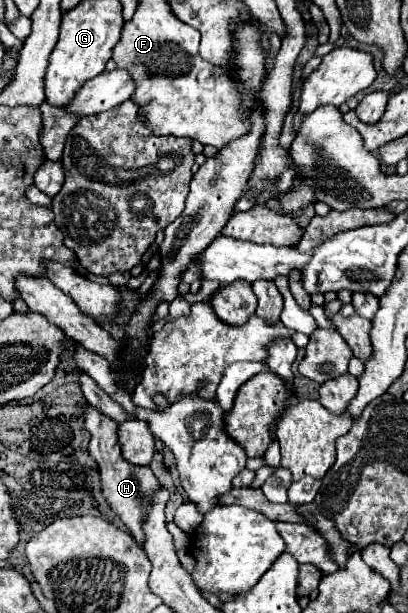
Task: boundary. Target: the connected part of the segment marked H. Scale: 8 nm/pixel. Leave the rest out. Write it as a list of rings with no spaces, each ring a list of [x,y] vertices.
[[[87,405],[83,411],[83,427],[91,433],[89,441],[89,453],[97,461],[97,469],[101,473],[101,487],[103,487],[103,497],[111,505],[111,509],[121,517],[121,521],[131,529],[131,535],[143,543],[145,535],[141,529],[141,519],[143,519],[143,509],[147,505],[147,497],[153,489],[157,489],[159,481],[153,477],[149,467],[135,467],[129,465],[121,457],[121,449],[117,443],[117,421],[109,421],[99,409],[93,409],[93,405]]]

